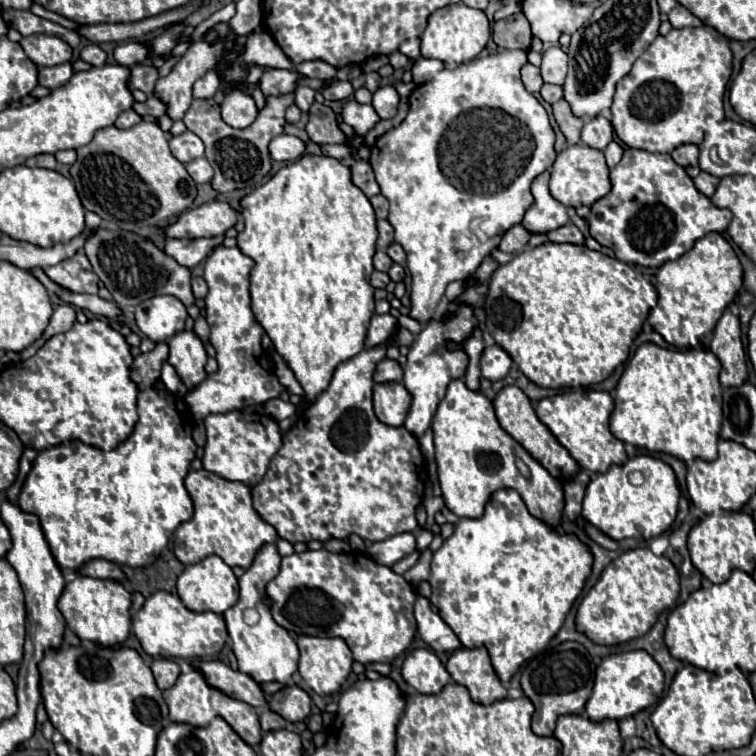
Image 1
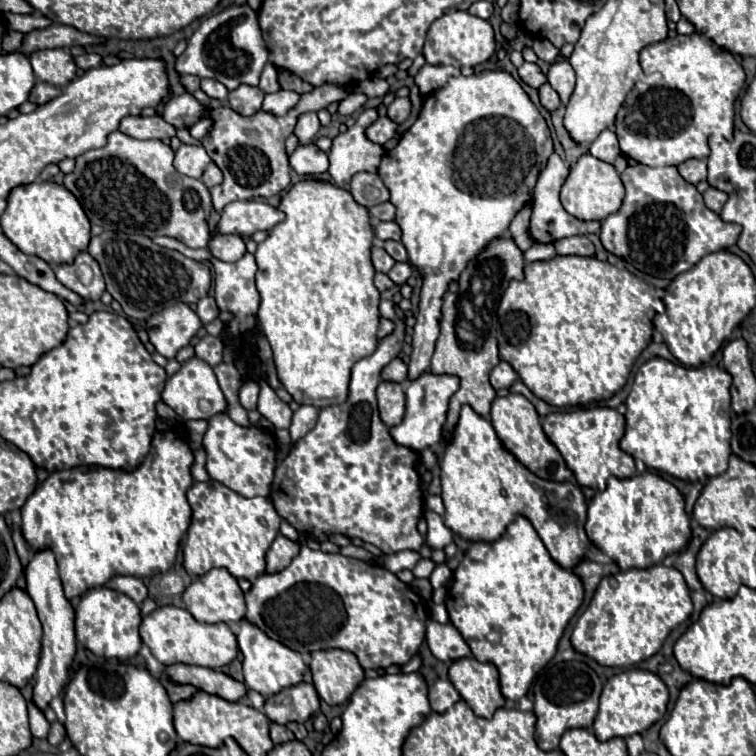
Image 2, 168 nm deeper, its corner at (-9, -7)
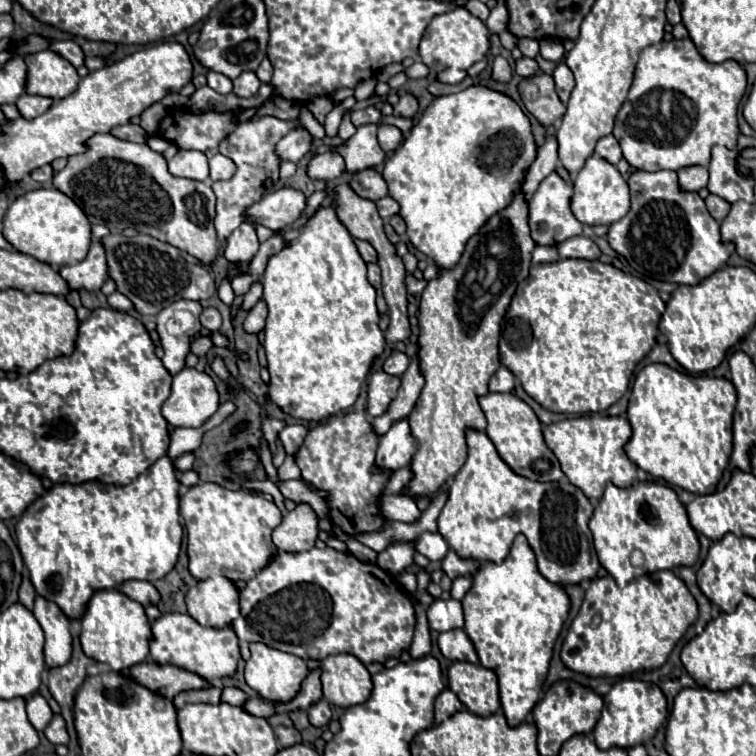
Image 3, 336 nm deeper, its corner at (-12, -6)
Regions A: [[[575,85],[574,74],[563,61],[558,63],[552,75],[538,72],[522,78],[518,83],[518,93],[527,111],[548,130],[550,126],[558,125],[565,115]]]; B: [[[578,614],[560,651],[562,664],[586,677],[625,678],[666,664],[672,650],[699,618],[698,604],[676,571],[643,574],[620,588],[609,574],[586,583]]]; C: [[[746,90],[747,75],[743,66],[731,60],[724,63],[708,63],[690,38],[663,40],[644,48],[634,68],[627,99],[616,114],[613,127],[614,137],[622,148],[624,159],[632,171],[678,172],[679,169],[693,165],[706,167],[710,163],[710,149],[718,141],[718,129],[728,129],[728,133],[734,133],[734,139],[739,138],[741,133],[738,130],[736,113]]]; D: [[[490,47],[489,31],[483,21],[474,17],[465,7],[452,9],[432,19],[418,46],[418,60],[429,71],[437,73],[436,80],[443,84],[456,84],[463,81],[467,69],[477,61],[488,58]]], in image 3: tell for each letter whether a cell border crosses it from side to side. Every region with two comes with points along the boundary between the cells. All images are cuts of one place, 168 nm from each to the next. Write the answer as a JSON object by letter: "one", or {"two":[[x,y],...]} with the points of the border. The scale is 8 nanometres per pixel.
{"A":{"two":[[551,75],[557,97],[565,105]]},"B":"one","C":"one","D":{"two":[[465,70],[449,67],[444,68],[437,74]]}}

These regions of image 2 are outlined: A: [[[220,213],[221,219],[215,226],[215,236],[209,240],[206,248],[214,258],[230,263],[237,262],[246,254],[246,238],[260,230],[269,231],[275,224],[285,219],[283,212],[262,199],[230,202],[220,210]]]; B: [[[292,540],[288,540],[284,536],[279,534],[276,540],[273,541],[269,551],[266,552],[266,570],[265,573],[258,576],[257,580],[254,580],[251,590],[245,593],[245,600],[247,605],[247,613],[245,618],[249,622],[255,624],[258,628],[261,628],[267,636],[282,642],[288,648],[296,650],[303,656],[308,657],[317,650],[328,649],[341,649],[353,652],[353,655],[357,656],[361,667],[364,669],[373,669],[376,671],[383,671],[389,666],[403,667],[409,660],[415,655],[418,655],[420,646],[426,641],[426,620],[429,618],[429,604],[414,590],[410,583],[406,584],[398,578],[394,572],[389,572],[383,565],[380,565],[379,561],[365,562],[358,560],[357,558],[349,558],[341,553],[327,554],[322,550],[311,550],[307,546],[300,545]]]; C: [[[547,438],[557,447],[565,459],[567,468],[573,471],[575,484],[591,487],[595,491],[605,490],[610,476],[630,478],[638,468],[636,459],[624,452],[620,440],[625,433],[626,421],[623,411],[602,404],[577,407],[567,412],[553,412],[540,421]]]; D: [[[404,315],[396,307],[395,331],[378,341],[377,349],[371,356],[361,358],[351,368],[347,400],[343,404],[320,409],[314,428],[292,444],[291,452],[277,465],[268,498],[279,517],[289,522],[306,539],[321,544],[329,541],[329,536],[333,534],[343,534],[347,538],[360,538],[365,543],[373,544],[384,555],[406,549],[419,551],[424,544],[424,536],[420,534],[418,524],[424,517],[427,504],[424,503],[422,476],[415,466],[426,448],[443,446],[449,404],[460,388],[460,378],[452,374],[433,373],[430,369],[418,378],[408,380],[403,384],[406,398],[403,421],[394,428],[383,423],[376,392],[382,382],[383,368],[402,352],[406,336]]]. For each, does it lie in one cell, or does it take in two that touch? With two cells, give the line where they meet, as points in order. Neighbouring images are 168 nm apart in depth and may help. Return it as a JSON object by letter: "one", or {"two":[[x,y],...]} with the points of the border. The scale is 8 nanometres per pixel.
{"A":{"two":[[215,235],[232,233],[245,238]]},"B":{"two":[[300,545],[297,553],[281,571],[264,573]]},"C":"one","D":{"two":[[390,428],[390,435],[398,443],[411,447],[420,454]]}}

